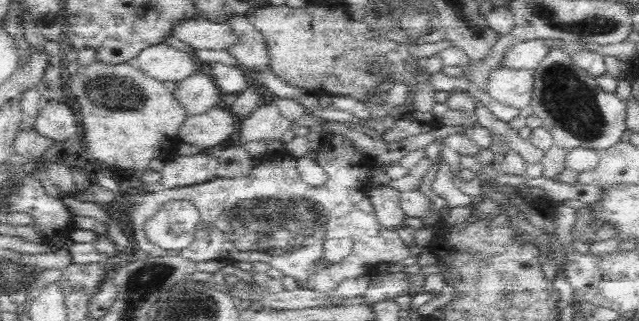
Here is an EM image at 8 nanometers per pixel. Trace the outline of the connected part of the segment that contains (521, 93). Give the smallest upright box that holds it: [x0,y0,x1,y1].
[487,67,532,109]

